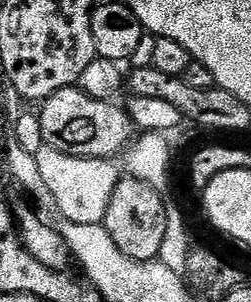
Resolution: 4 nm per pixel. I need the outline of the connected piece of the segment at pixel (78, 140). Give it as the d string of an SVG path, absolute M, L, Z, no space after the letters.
M77 86L57 90L57 94L42 101L40 108L43 109L37 112L44 145L68 156L118 157L132 143L133 125L130 116L117 105L110 100L93 98Z

